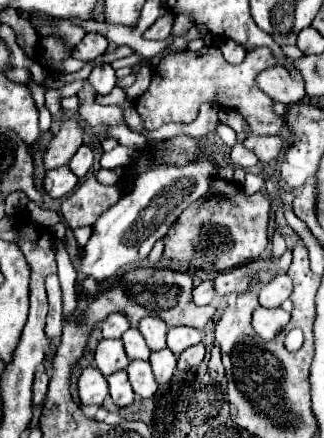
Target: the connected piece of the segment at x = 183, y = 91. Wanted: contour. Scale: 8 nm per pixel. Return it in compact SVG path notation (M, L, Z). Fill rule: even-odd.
M205 46L199 52L185 50L175 56L167 56L157 68L153 68L151 86L135 100L135 108L143 118L145 130L157 130L169 122L193 122L199 114L199 106L203 102L211 102L239 110L255 134L281 134L288 128L287 120L273 114L271 98L255 84L255 76L275 64L277 60L267 48L251 50L241 64L229 64L217 46Z

